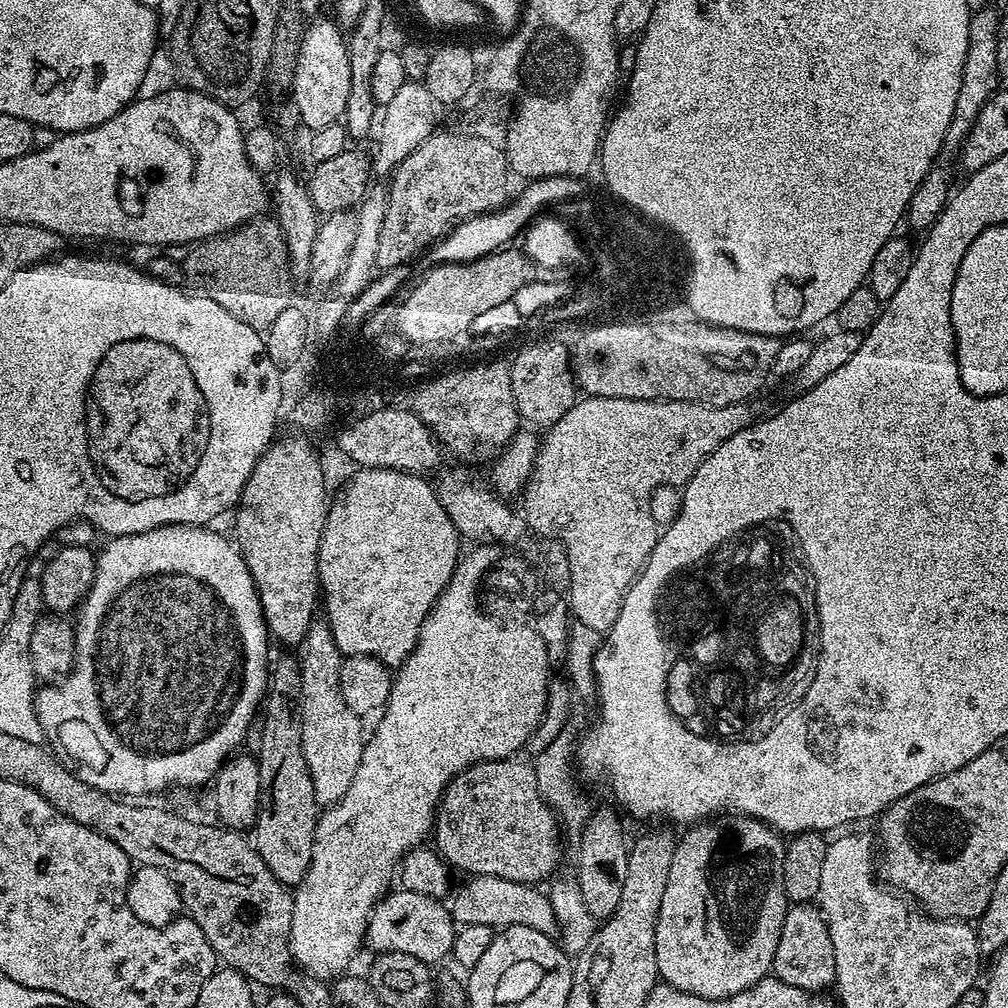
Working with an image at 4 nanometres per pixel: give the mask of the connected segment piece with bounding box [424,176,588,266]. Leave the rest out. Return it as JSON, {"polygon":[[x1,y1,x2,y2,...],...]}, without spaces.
{"polygon":[[551,176,550,178,542,178,541,180,534,180,527,183,526,187,517,197,516,195,500,209,496,209,493,212,485,212,482,215,472,216,468,220,464,220,463,223,458,224,453,228,445,237,441,237,440,240,436,242,430,248,424,256,426,258,427,265,434,264,451,264,454,261,472,261,477,260,477,258,482,256,488,256,494,251,499,251,501,248,509,245,513,240,511,240,515,235,516,237,534,220,534,218,539,217,548,206,554,204,566,204,569,200,577,200,583,197,587,190,584,186,585,181,579,176]]}

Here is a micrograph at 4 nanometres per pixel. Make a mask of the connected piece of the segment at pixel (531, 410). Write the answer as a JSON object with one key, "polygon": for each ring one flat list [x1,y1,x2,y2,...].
{"polygon":[[544,340,524,347,509,363,511,370,511,390,514,393,515,406,519,410,521,419,525,423,532,423,533,427,552,427,562,415,566,414,578,399,578,385,575,381,575,373,572,365,571,351,556,340]]}

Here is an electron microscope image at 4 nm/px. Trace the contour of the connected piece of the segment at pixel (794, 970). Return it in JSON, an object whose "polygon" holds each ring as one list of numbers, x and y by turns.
{"polygon":[[815,903,789,907,782,922,782,934,778,938,778,950,774,954,771,975,786,982,786,986,798,986,798,990,807,992,823,993,835,985,834,942,830,942,824,915]]}

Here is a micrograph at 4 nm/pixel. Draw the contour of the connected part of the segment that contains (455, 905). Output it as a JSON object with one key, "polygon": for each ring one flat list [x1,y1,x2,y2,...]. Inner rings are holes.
{"polygon":[[473,876,451,893,450,911,452,919,457,925,469,924,473,930,491,928,499,930,510,926,530,926,542,934,550,937,557,935,558,929,554,914,554,907,549,897,539,887,523,884,522,882,510,882,506,878,494,878,493,876]]}

